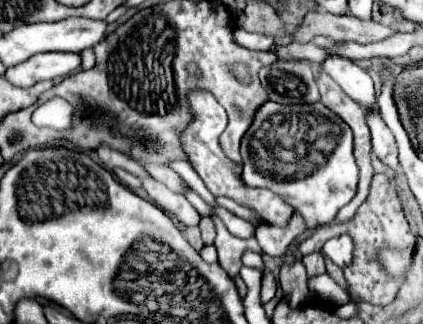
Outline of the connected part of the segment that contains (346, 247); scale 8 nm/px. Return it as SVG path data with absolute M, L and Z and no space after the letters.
M348 235L334 237L325 243L322 252L338 267L346 267L352 261L352 239Z

